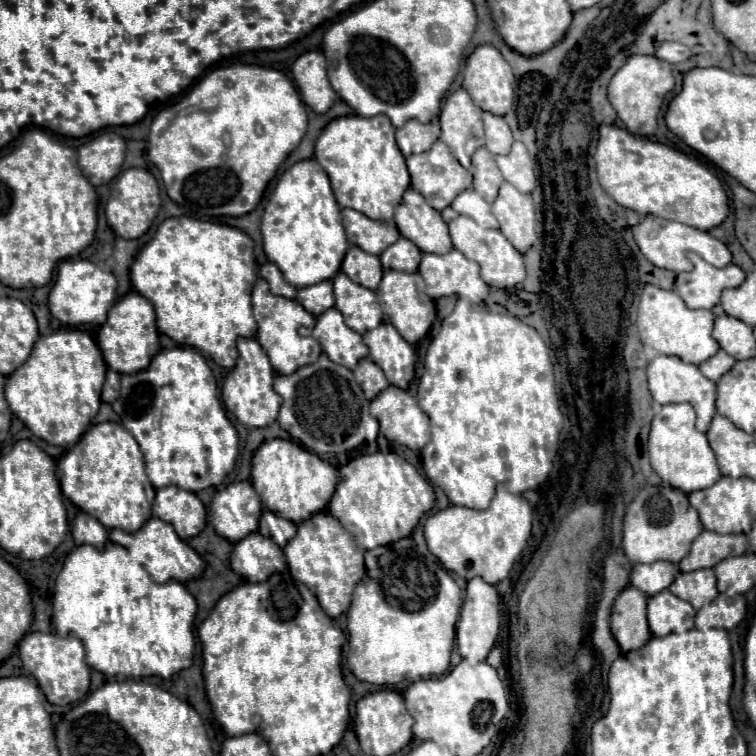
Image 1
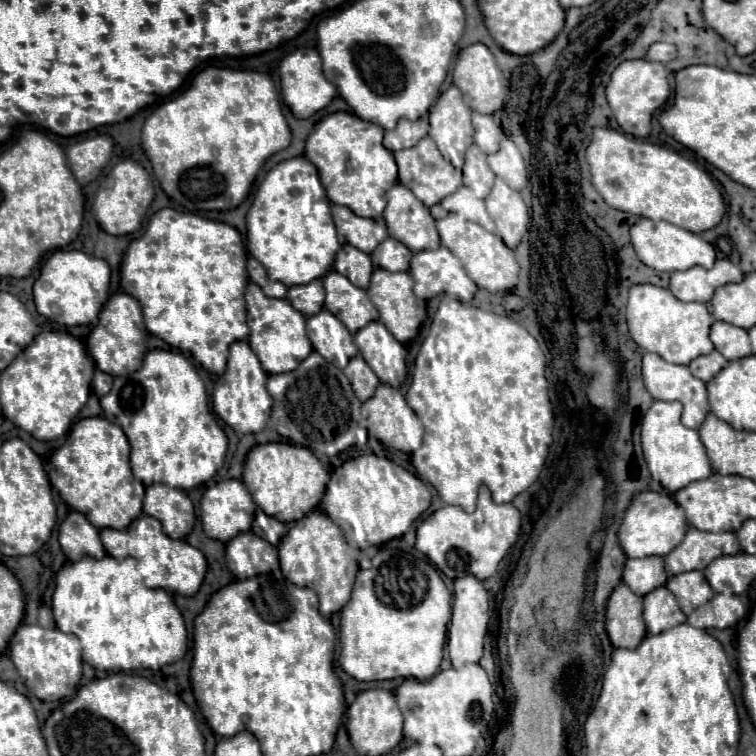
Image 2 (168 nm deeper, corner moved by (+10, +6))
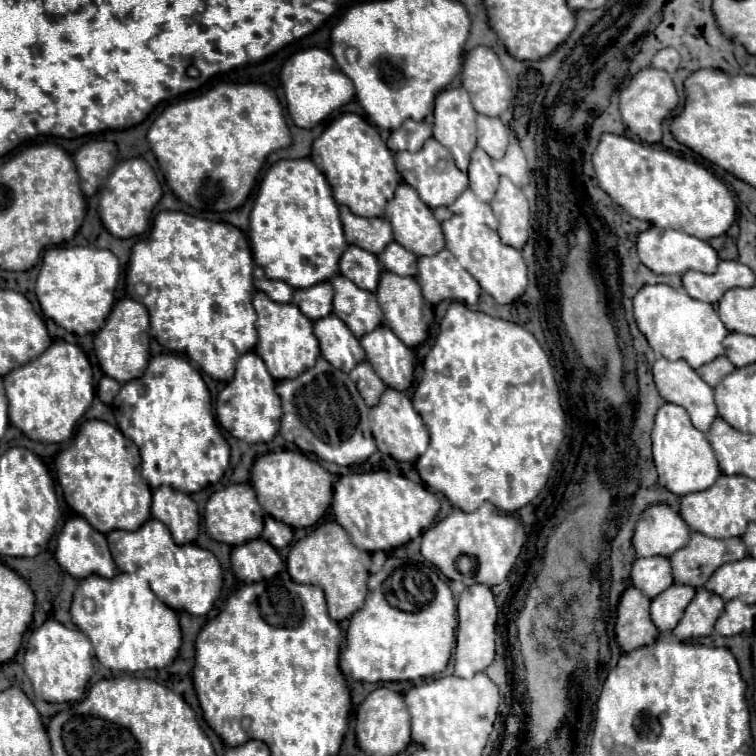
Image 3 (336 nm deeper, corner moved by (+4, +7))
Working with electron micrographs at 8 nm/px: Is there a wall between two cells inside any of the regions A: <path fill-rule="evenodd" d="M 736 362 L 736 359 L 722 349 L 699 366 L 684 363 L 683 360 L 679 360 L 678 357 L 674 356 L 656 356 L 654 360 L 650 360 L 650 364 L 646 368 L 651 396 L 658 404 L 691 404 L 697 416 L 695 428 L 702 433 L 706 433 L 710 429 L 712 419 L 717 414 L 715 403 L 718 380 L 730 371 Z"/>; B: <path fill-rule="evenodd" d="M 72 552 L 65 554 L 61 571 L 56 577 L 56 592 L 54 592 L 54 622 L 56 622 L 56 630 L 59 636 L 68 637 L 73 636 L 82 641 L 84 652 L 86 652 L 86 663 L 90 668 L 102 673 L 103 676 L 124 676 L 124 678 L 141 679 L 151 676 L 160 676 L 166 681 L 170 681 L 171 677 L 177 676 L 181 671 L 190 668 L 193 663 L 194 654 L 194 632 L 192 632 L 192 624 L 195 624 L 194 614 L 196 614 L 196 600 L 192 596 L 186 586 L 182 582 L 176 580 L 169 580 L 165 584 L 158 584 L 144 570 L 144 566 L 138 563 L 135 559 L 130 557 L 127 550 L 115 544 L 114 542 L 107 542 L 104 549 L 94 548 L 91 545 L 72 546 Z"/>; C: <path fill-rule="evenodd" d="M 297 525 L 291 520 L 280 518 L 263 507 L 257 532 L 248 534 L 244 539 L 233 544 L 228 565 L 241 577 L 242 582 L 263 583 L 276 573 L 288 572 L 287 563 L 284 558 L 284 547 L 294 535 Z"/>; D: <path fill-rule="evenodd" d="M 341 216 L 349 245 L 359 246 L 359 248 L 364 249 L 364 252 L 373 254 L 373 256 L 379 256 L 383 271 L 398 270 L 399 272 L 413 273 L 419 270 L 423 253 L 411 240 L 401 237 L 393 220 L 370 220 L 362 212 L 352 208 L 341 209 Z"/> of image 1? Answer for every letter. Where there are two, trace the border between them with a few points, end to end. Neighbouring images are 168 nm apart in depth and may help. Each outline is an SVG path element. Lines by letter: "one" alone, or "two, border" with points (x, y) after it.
A: two, border (698, 366), (709, 379), (716, 383)
B: one
C: two, border (257, 531), (270, 539), (283, 548)
D: two, border (401, 237), (391, 243), (379, 257)

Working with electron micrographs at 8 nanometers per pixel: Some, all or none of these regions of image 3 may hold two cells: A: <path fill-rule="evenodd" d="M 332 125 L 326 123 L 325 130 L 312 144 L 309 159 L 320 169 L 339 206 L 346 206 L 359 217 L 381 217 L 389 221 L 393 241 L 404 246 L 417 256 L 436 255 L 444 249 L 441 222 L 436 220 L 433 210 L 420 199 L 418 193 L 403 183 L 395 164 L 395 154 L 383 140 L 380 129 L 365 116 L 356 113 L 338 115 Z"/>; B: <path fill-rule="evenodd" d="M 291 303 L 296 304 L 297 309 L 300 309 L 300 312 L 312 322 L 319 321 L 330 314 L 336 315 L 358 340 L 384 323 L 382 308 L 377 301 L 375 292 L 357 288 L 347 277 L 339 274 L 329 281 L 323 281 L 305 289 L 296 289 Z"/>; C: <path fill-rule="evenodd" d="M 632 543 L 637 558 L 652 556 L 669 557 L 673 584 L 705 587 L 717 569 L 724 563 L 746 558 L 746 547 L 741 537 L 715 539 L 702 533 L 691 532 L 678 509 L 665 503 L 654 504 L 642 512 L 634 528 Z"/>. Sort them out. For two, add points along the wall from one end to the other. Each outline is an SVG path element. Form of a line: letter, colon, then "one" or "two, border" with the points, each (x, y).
A: two, border (402, 182), (387, 201), (383, 217)
B: two, border (329, 281), (332, 288), (332, 313)
C: two, border (691, 532), (688, 542), (681, 548), (678, 548), (669, 558)

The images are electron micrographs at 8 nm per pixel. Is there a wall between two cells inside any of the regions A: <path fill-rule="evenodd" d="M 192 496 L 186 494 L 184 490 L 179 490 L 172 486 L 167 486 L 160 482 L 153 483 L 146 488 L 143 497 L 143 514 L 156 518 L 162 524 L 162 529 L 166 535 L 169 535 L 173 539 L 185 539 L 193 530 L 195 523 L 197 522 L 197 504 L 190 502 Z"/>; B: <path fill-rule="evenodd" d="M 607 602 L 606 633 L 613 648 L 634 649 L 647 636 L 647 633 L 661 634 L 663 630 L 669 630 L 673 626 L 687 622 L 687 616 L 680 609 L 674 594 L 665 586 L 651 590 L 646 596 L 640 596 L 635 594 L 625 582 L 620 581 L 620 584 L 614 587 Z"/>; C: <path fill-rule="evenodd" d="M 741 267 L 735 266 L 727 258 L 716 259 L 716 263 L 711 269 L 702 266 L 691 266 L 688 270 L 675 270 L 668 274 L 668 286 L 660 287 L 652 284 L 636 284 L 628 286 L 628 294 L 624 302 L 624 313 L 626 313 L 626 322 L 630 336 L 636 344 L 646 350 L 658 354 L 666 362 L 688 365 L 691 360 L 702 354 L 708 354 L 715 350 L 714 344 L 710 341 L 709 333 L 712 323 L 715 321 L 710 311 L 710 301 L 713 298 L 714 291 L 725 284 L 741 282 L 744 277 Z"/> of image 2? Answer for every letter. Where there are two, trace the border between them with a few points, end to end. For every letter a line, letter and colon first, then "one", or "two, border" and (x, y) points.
A: one
B: two, border (643, 596), (642, 618), (647, 632)
C: two, border (668, 286), (667, 289), (682, 301), (706, 302), (708, 304)

